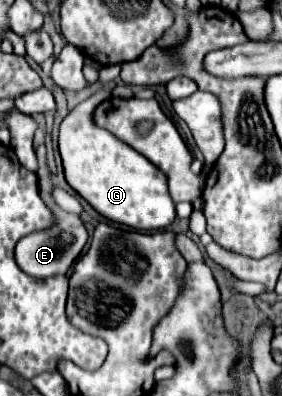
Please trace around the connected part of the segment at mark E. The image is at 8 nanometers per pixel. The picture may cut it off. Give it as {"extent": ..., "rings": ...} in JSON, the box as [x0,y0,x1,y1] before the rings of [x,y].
{"extent":[16,146,88,278],"rings":[[[38,146],[36,148],[36,156],[38,156],[38,184],[40,184],[40,196],[46,202],[46,206],[50,208],[50,212],[54,214],[54,224],[50,228],[44,228],[40,232],[32,232],[28,236],[24,236],[18,244],[16,244],[16,264],[32,278],[52,278],[52,276],[64,276],[70,266],[76,262],[76,258],[80,256],[86,240],[88,240],[88,232],[84,228],[84,222],[80,220],[78,214],[66,212],[62,210],[54,198],[52,198],[52,174],[50,168],[46,164],[46,148]]]}

